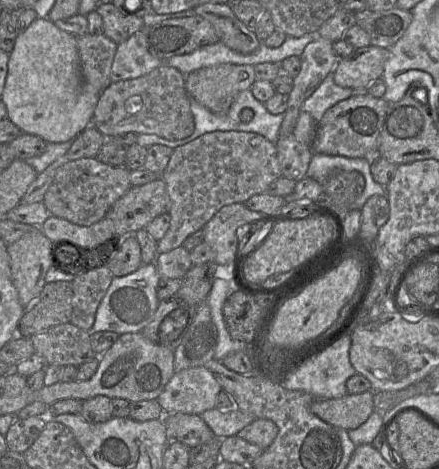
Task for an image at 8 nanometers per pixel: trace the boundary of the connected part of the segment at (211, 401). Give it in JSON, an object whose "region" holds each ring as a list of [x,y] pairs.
{"region":[[[205,366],[175,372],[157,401],[165,414],[201,415],[216,408],[222,387]]]}

